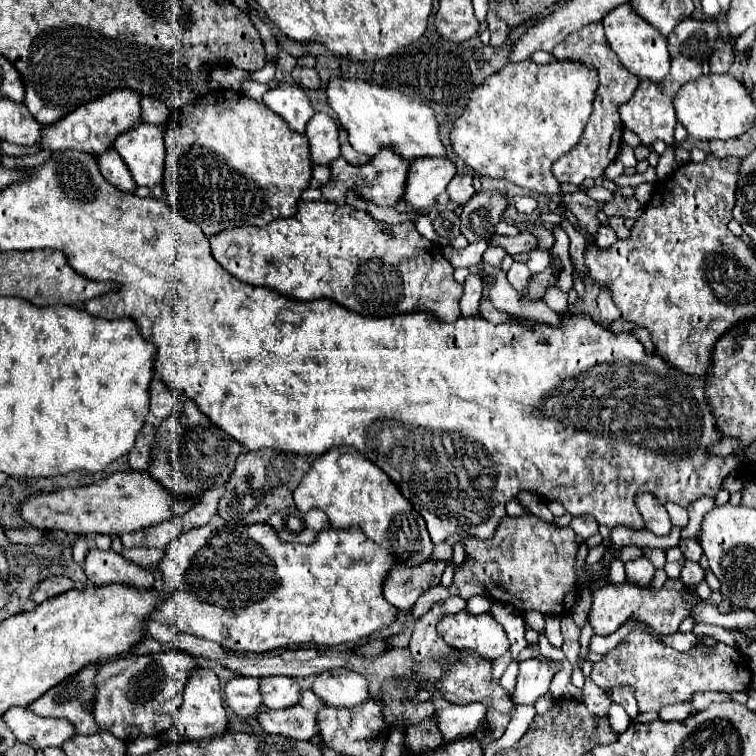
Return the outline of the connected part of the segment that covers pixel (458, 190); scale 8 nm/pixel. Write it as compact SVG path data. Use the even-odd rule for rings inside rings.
M460 174L460 176L454 176L452 182L448 184L446 188L450 200L456 204L456 206L464 206L472 196L474 196L474 186L472 186L472 176L468 174Z

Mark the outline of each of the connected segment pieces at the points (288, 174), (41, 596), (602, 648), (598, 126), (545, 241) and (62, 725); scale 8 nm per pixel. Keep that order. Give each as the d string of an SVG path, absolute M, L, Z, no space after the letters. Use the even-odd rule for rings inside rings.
M216 90L216 92L208 92L202 98L198 98L196 102L188 104L186 108L180 108L176 112L172 112L168 124L166 124L166 132L164 132L164 142L166 142L166 172L164 172L164 180L162 186L166 190L166 202L178 212L182 214L186 220L198 224L202 228L202 232L210 238L226 228L236 228L236 226L266 226L276 218L290 218L296 212L296 204L300 200L300 192L304 188L308 188L308 182L312 178L312 164L310 164L310 152L308 152L308 140L304 134L298 134L290 128L286 128L286 124L282 124L282 118L274 112L270 112L270 108L266 108L262 102L256 102L240 92L234 90Z
M50 576L50 578L46 578L44 582L38 584L38 588L32 592L32 600L36 604L42 604L44 600L60 596L64 592L70 592L74 588L76 588L76 584L70 578L66 578L66 576Z
M632 620L632 622L626 622L624 626L620 626L620 628L618 628L614 634L610 634L610 636L592 636L590 650L592 650L592 652L598 652L598 654L606 654L606 652L612 650L614 646L618 646L620 640L622 640L624 636L628 636L628 632L634 632L634 630L642 630L642 632L646 632L646 634L654 636L644 622Z
M590 24L586 26L584 30L580 30L578 34L572 34L570 38L566 38L560 46L572 46L572 48L554 48L554 58L564 62L564 60L570 60L570 62L580 62L588 68L594 68L598 72L598 94L594 98L594 104L592 104L592 114L590 114L590 120L582 132L582 138L580 142L568 152L564 154L558 162L554 162L552 166L552 174L560 180L560 182L572 182L572 184L582 184L582 182L590 182L590 180L596 180L604 174L604 168L616 160L618 156L618 150L620 150L620 144L622 144L622 122L620 122L620 116L618 116L618 108L628 102L638 86L638 78L636 76L630 76L620 64L618 64L618 58L614 58L614 54L590 54L590 48L598 48L600 42L598 42L598 36L602 34L602 42L606 44L606 36L604 36L604 30L602 30L602 24ZM588 42L590 48L578 48L578 44L584 44Z
M524 222L524 230L528 230L528 232L532 232L536 238L539 240L538 248L540 250L548 250L550 246L554 244L554 234L552 234L552 230L548 230L548 228L544 228L544 224L536 224L536 222Z
M16 706L4 712L2 720L12 730L18 742L28 744L32 748L48 748L62 746L74 732L74 726L68 720L58 718L42 718L30 712L24 706Z

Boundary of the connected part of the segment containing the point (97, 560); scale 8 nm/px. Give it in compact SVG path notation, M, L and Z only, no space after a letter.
M90 548L86 554L84 572L86 572L90 584L94 584L94 586L126 584L126 586L132 586L138 590L154 590L152 572L124 560L114 550Z

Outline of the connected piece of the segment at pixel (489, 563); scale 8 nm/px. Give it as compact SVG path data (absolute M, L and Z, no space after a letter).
M522 514L520 518L504 516L496 528L496 534L488 540L464 538L466 562L456 568L454 580L448 588L434 586L422 598L416 600L410 614L414 618L426 614L434 602L446 600L450 596L462 596L468 600L474 594L490 596L492 600L514 606L520 612L538 610L542 614L566 614L580 590L580 580L576 576L576 554L578 544L570 528L560 528L556 524L544 522L534 514Z

